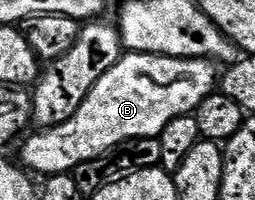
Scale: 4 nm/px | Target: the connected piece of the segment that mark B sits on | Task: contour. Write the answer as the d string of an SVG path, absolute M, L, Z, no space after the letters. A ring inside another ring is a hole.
M125 53L118 64L114 64L114 68L102 75L94 88L90 88L86 100L82 100L82 108L78 108L78 112L74 112L74 116L70 116L66 124L58 124L49 130L37 129L36 134L29 133L29 138L23 139L24 151L20 158L29 166L27 169L33 175L66 174L78 168L78 164L86 164L86 160L109 154L114 147L124 142L138 138L159 138L162 128L166 128L170 120L195 112L202 100L214 93L218 86L216 69L217 63L207 58L171 58L161 54Z

